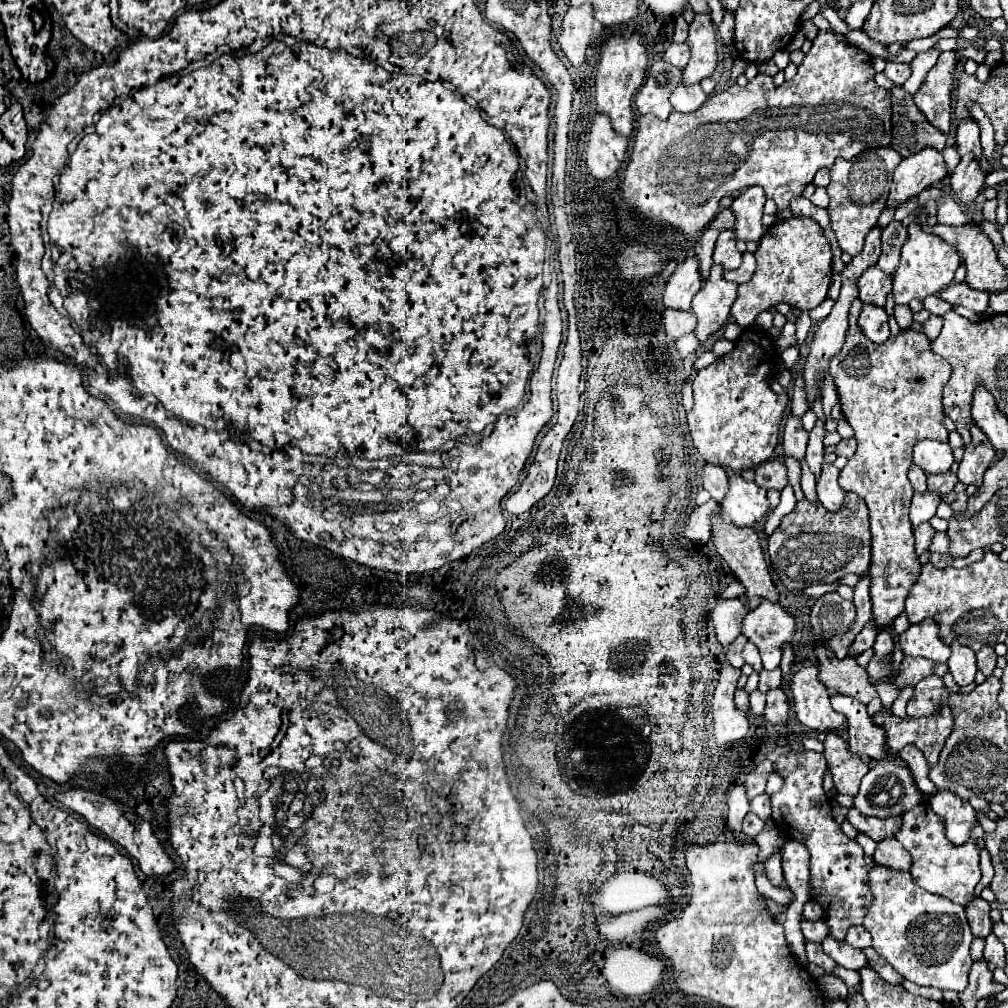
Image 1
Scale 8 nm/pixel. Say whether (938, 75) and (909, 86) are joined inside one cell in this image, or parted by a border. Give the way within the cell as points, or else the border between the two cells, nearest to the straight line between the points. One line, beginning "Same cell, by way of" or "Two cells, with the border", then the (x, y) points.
Two cells, with the border (914, 96), (924, 83), (929, 70), (937, 64), (941, 52)

